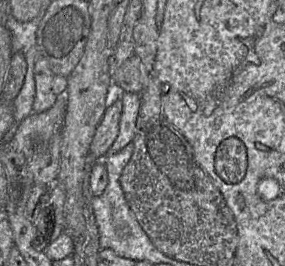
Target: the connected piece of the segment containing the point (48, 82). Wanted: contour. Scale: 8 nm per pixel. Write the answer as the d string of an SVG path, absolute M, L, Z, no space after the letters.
M38 54L34 64L35 98L33 112L42 113L51 108L59 95L65 95L68 77L55 75L47 59Z

